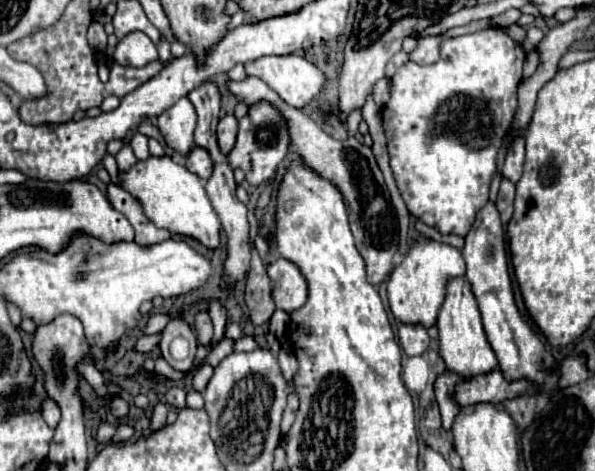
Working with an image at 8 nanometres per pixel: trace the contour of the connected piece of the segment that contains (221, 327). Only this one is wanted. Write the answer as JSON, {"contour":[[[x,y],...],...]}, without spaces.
{"contour":[[[219,301],[209,305],[209,315],[213,319],[213,341],[211,347],[215,347],[221,339],[223,339],[223,331],[225,331],[225,309]]]}

